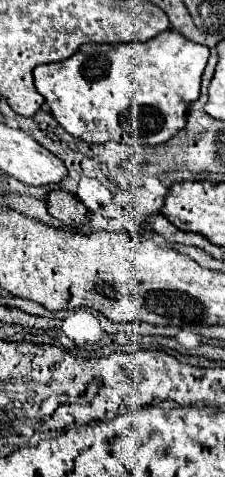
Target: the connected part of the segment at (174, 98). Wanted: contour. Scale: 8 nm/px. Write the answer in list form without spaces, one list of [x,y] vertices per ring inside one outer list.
[[[165,30],[147,42],[85,44],[63,62],[37,66],[33,76],[37,92],[71,136],[97,144],[113,140],[153,146],[167,142],[185,126],[187,108],[199,98],[207,58],[207,46]]]

